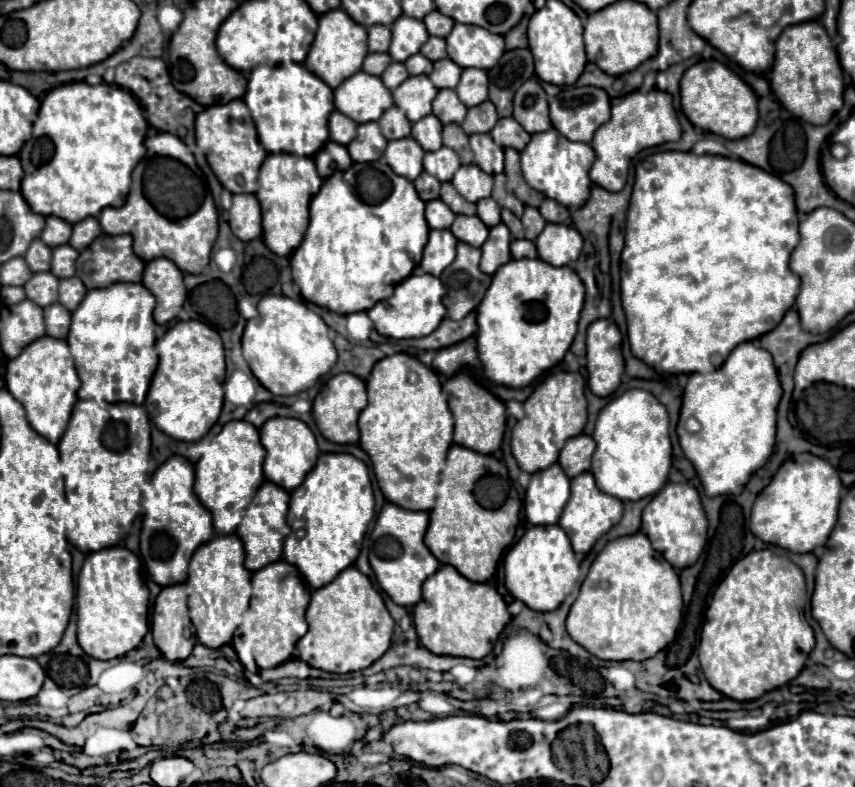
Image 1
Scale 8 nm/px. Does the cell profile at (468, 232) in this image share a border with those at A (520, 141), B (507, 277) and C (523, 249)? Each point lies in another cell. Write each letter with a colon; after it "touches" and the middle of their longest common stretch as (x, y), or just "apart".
A: apart
B: apart
C: apart

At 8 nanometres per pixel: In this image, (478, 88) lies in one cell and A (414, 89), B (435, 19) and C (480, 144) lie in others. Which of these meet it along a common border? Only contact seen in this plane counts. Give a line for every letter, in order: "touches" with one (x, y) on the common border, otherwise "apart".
A: apart
B: apart
C: apart

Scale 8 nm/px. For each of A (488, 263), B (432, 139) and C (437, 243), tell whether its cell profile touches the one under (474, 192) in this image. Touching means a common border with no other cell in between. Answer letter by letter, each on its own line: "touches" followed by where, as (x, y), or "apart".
A: apart
B: apart
C: apart

